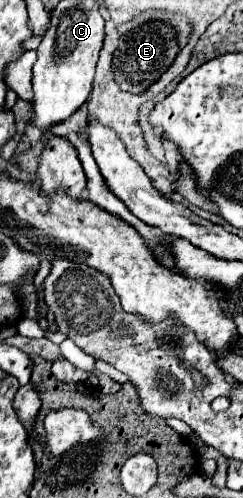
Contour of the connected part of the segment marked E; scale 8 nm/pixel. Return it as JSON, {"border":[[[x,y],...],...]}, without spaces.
{"border":[[[152,21],[142,27],[136,27],[132,33],[122,35],[118,41],[118,49],[114,51],[112,57],[112,71],[114,71],[114,81],[120,83],[122,91],[130,91],[134,95],[144,93],[154,81],[160,79],[160,75],[172,65],[176,59],[180,47],[176,41],[176,31],[168,27],[162,21]]]}

